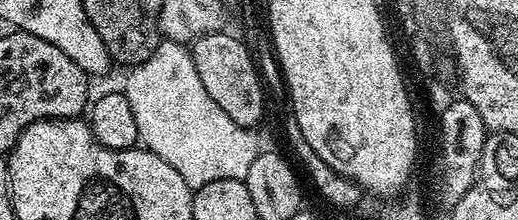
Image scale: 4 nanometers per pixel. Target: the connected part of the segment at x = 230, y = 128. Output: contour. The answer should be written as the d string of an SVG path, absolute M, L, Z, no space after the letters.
M160 40L156 60L133 66L127 73L130 74L126 77L124 92L128 103L132 103L138 139L145 148L164 159L168 167L176 167L180 179L191 187L224 179L246 180L248 167L252 167L252 159L260 152L255 130L232 123L232 119L220 111L208 91L204 91L190 49L183 42Z

